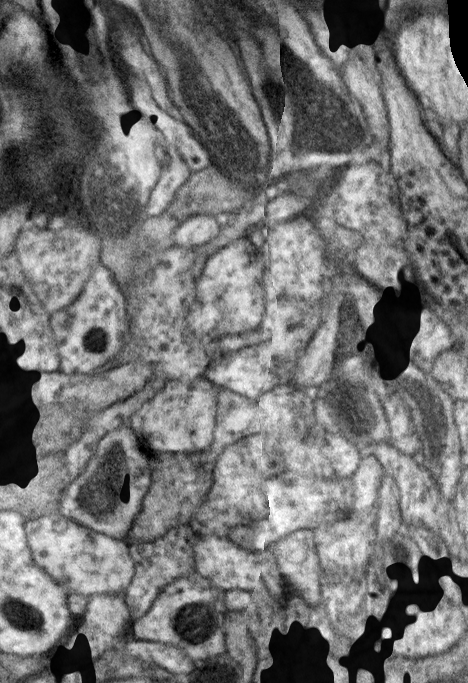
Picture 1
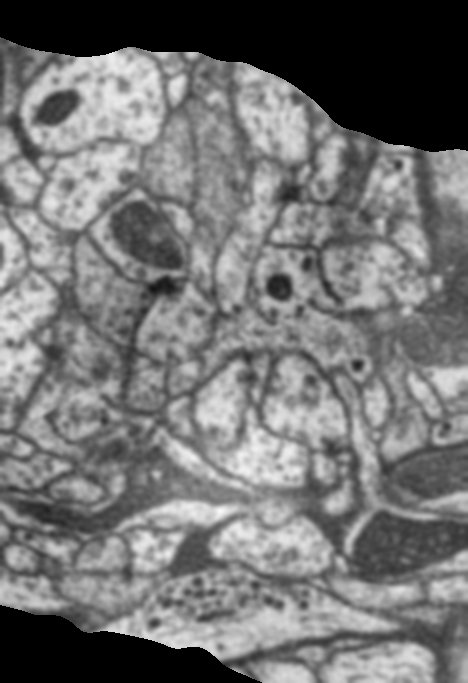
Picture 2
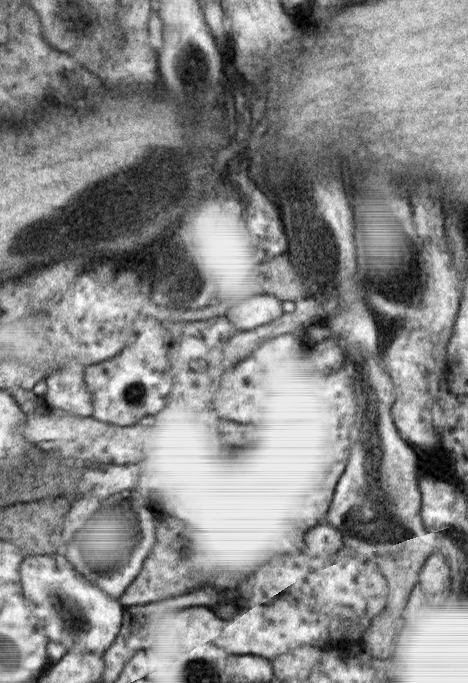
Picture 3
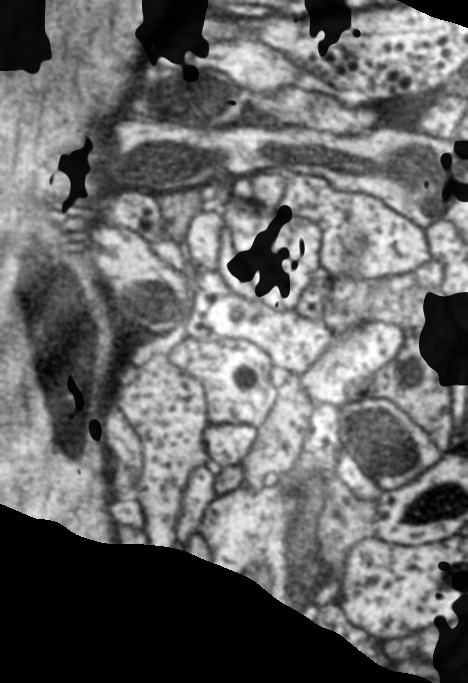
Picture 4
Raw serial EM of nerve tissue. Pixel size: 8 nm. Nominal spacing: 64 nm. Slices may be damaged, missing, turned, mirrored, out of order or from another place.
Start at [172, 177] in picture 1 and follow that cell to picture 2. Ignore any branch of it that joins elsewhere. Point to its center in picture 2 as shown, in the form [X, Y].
[422, 393]

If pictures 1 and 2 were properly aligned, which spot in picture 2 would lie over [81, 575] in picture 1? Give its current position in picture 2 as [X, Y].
[71, 178]

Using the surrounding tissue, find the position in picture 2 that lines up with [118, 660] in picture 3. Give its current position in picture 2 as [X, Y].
[22, 220]

